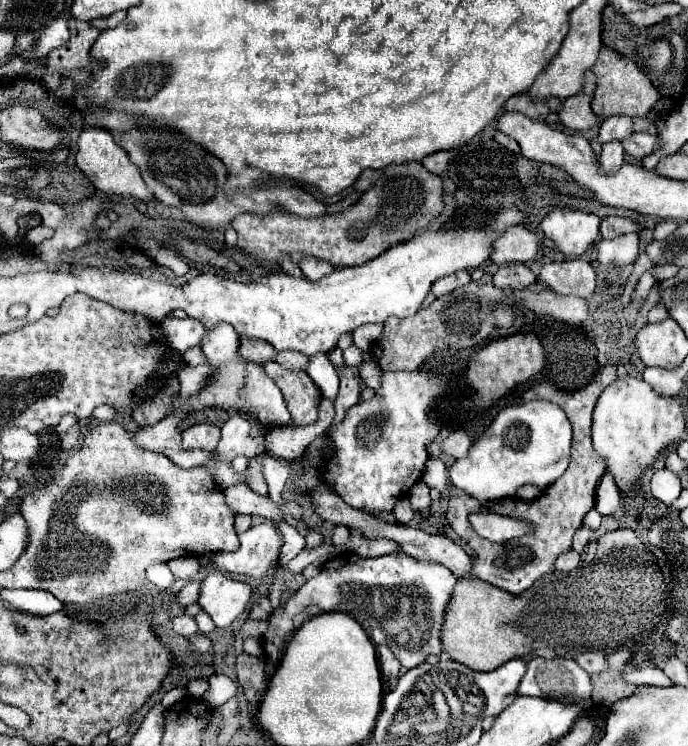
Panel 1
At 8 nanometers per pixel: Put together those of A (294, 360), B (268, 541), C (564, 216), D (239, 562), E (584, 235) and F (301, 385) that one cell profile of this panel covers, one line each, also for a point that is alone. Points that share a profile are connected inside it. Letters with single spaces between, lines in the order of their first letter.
A
B D
C E
F

